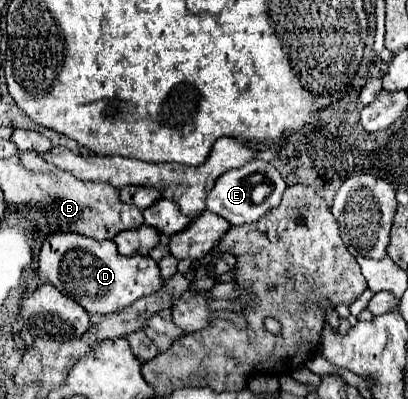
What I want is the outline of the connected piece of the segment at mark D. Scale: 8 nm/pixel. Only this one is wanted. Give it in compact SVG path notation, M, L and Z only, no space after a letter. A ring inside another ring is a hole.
M76 232L50 234L38 254L38 276L54 284L90 316L118 312L138 298L152 294L162 284L160 268L150 256L122 256L112 240L94 240Z

